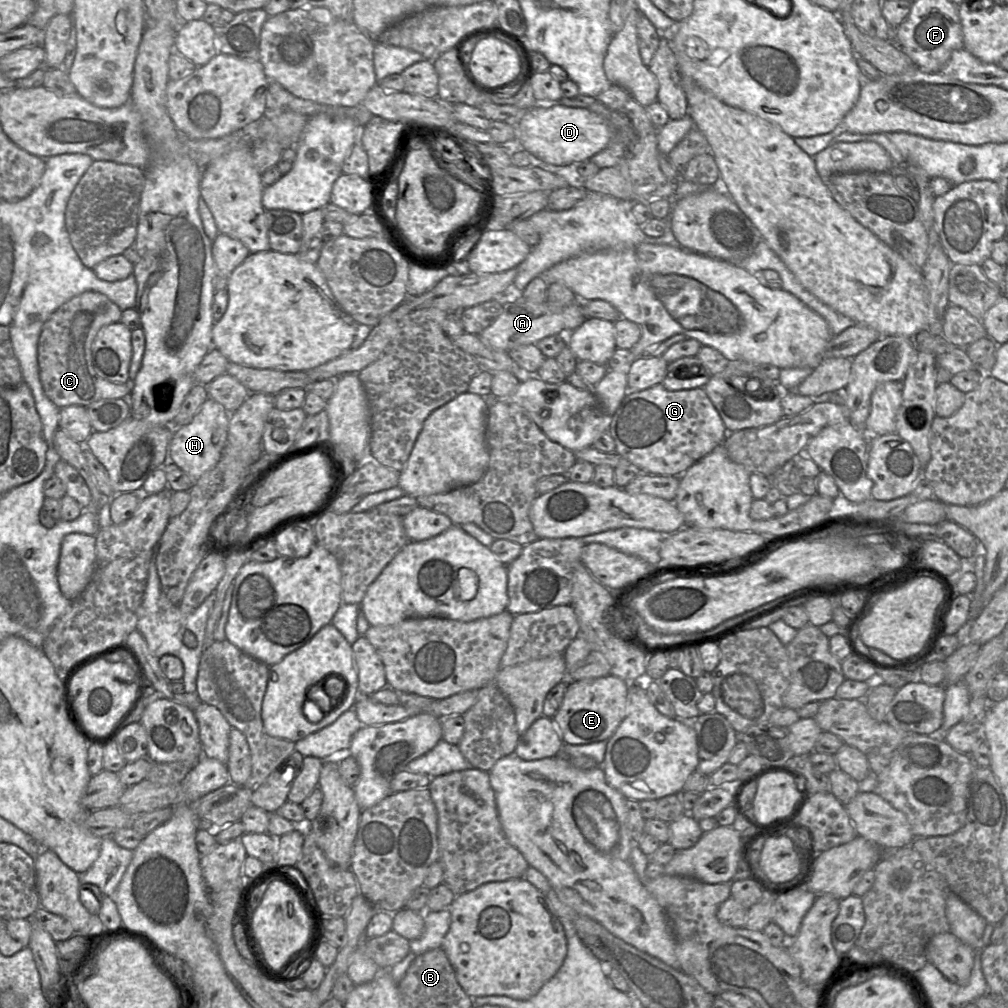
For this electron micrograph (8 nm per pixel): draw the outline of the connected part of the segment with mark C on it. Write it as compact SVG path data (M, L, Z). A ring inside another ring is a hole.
M85 291L55 310L44 322L38 342L38 364L46 396L60 409L71 405L87 407L103 399L128 399L130 384L115 384L100 377L92 362L92 344L105 326L120 322L122 310L107 296Z

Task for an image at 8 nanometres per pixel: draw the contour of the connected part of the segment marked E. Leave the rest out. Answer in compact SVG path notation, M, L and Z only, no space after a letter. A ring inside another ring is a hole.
M611 674L568 681L562 703L553 717L564 744L585 745L608 741L627 715L629 685Z

